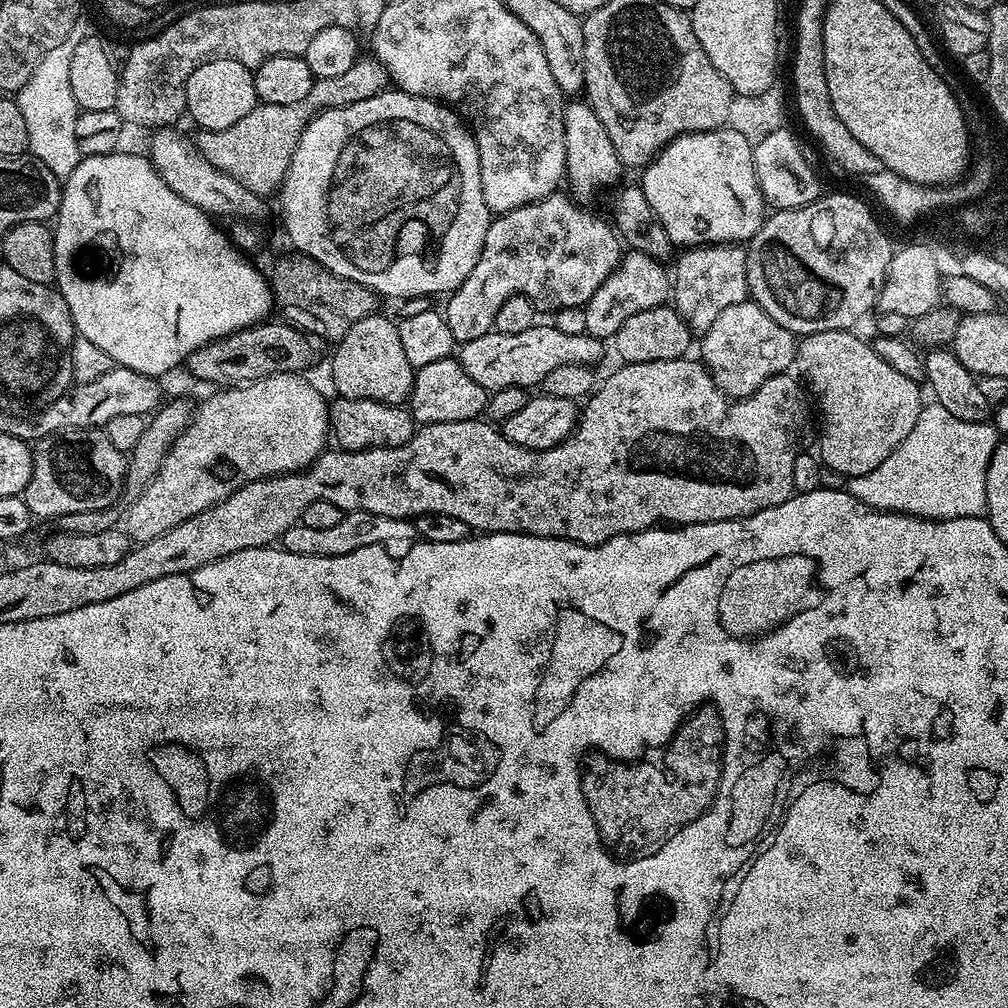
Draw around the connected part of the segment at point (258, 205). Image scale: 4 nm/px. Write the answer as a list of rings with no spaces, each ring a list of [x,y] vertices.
[[[161,126],[151,133],[152,141],[146,149],[152,165],[158,170],[160,177],[186,202],[198,206],[213,217],[233,216],[236,222],[257,222],[267,214],[265,197],[254,194],[242,186],[233,176],[218,170],[197,149],[193,137],[183,136],[176,126]]]

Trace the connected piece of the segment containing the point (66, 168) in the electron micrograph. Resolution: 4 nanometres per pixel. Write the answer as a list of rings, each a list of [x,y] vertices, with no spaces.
[[[73,34],[66,38],[66,42],[54,46],[54,50],[41,58],[30,82],[26,82],[26,86],[22,86],[14,96],[18,110],[22,110],[26,117],[26,130],[30,130],[28,152],[61,178],[67,178],[82,158],[74,138],[78,109],[74,102],[74,90],[70,90],[70,54],[74,54],[74,46],[78,46],[80,39],[79,35]]]

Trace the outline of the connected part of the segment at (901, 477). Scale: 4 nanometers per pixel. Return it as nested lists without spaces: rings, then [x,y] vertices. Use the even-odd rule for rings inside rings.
[[[935,402],[925,403],[918,414],[918,422],[914,422],[914,430],[906,434],[902,446],[898,446],[898,450],[894,450],[894,454],[878,466],[878,470],[847,477],[846,491],[880,512],[905,512],[908,516],[921,516],[923,520],[984,516],[988,511],[986,470],[1001,439],[995,423],[964,422],[962,418],[950,414],[946,406]]]

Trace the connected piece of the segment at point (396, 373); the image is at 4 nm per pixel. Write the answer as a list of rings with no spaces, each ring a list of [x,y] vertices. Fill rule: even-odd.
[[[383,314],[367,316],[362,322],[354,322],[350,330],[335,345],[336,353],[332,356],[332,384],[336,387],[335,395],[346,398],[366,398],[383,404],[403,405],[412,395],[412,377],[414,369],[402,351],[402,338],[397,321],[387,320]]]

